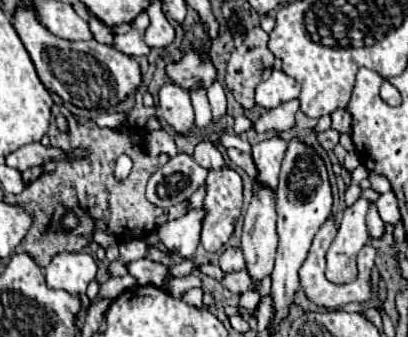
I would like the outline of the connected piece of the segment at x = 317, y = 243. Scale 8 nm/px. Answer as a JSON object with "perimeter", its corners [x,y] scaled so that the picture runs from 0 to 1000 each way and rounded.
{"perimeter":[[[806,641],[801,659],[787,671],[787,682],[777,688],[777,700],[767,706],[767,724],[762,724],[762,742],[757,742],[757,760],[752,772],[743,777],[738,789],[738,807],[733,807],[733,837],[738,837],[738,855],[748,866],[748,878],[782,914],[801,914],[801,920],[816,920],[816,914],[831,914],[836,902],[850,902],[850,896],[904,896],[909,884],[924,878],[924,866],[914,861],[909,849],[909,801],[919,789],[919,736],[914,730],[890,730],[880,760],[875,760],[875,795],[880,795],[880,813],[865,837],[855,843],[816,843],[801,831],[797,819],[797,760],[801,760],[801,742],[811,730],[811,718],[821,712],[821,694],[826,694],[826,665],[821,665],[821,647]]]}

